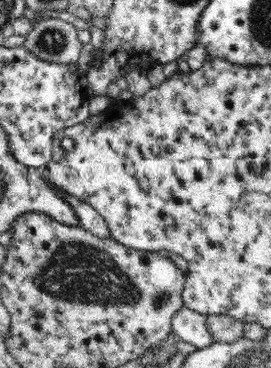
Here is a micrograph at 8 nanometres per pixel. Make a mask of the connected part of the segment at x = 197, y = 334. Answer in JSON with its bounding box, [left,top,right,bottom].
[173,306,215,350]

